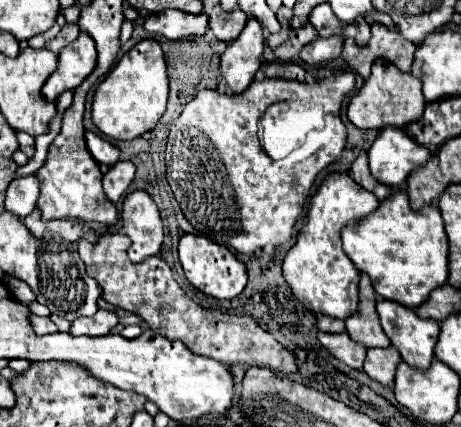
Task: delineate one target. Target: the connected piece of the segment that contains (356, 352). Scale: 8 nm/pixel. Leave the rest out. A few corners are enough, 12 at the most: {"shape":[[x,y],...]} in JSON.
{"shape":[[319,332],[317,338],[337,360],[363,368],[367,348],[343,334]]}

